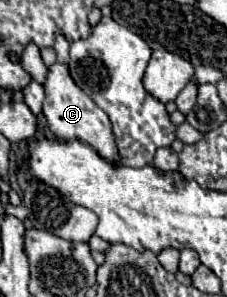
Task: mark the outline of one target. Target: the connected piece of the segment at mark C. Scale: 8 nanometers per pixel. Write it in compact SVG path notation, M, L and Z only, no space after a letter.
M54 62L52 66L48 66L48 76L44 82L44 106L42 112L48 120L50 130L56 134L56 138L60 140L80 140L90 144L102 158L110 160L110 162L118 162L118 150L114 144L114 136L112 136L112 126L108 116L104 114L102 108L98 108L90 96L86 96L76 82L72 80L68 66Z

